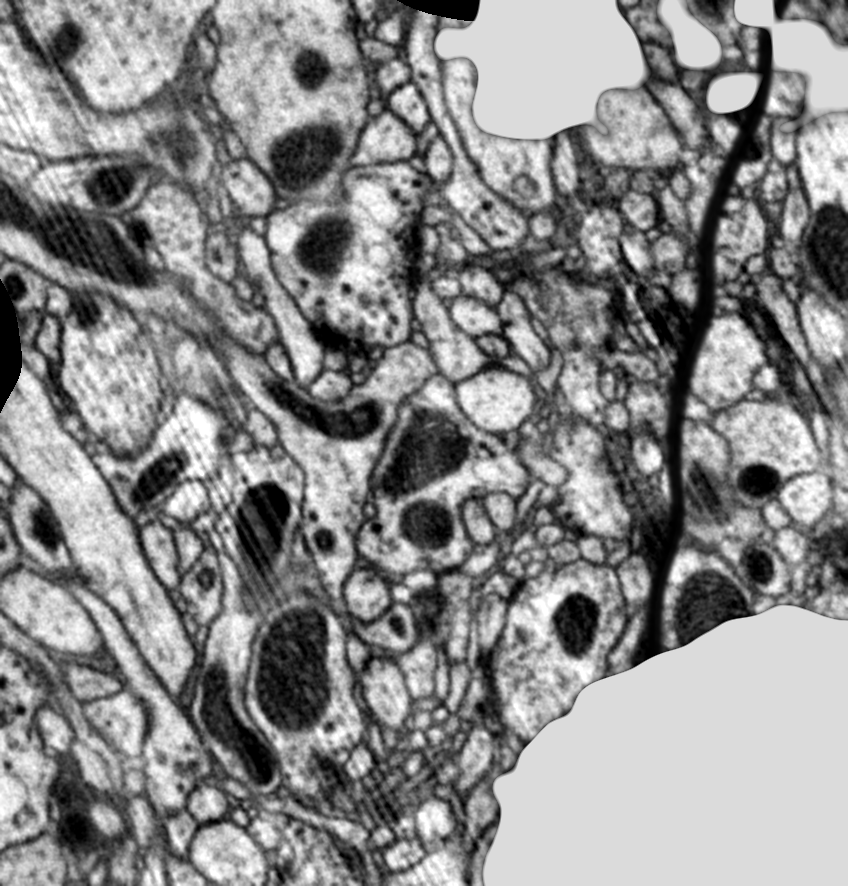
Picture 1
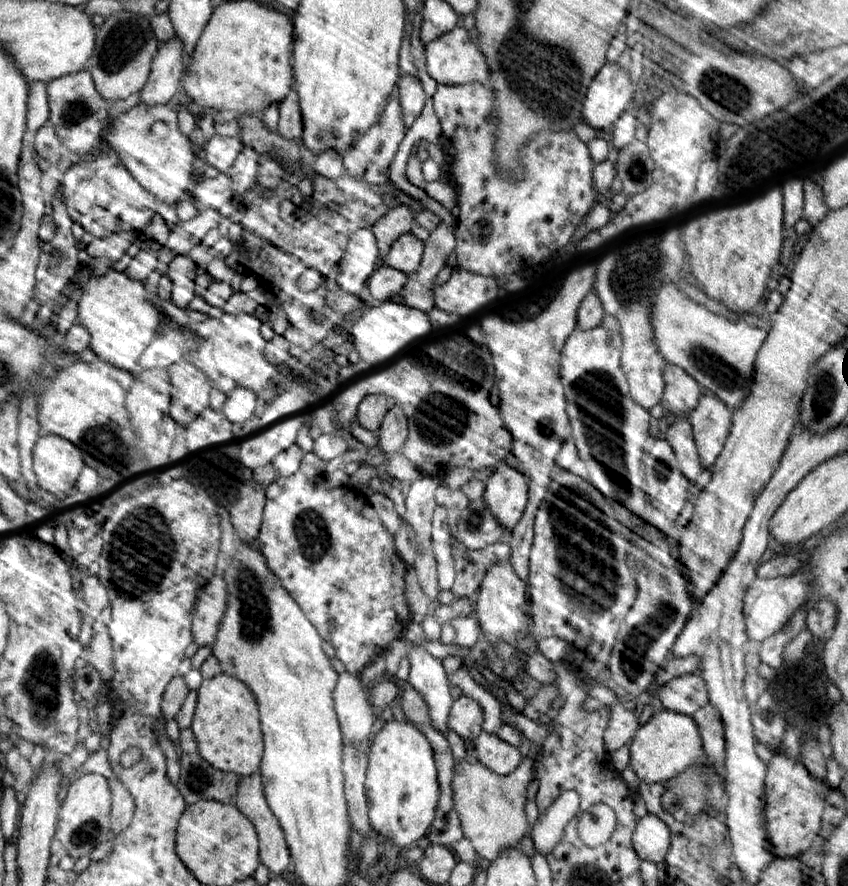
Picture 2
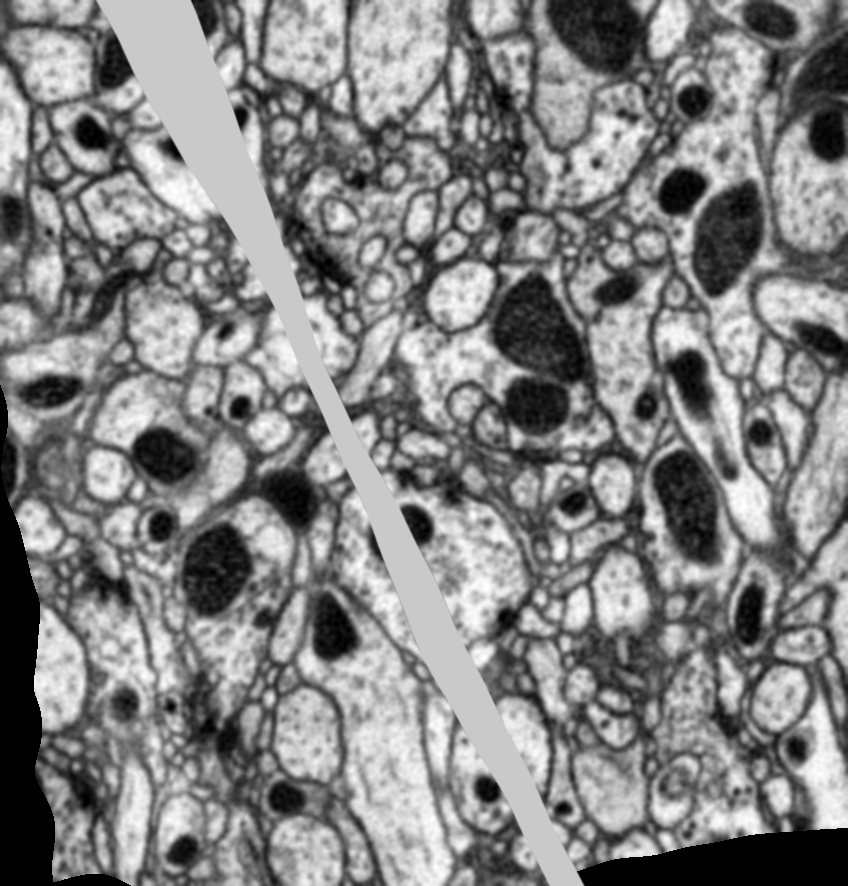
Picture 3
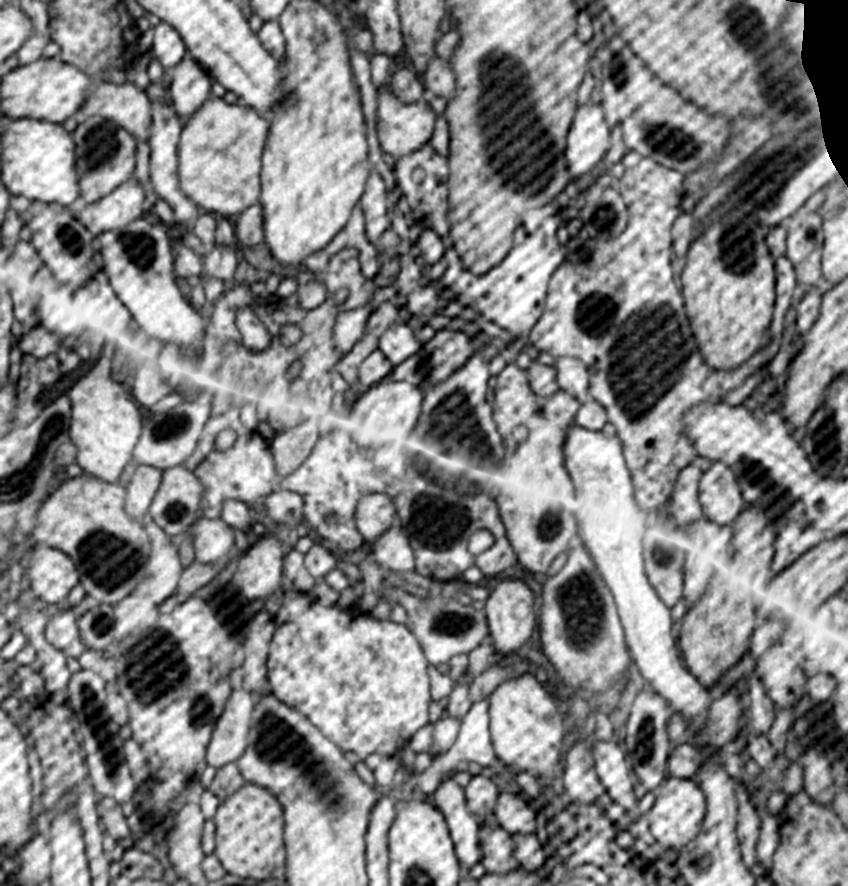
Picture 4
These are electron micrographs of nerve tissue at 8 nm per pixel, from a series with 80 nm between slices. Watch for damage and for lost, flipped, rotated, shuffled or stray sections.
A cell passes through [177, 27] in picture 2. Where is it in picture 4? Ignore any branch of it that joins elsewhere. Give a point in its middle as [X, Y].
[162, 135]

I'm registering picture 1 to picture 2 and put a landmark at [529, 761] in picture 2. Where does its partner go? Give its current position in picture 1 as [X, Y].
[373, 859]

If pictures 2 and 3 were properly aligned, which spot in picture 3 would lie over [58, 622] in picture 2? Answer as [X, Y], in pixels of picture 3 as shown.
[134, 651]

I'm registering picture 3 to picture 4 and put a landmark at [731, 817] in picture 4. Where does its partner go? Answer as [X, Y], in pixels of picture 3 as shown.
[830, 698]

